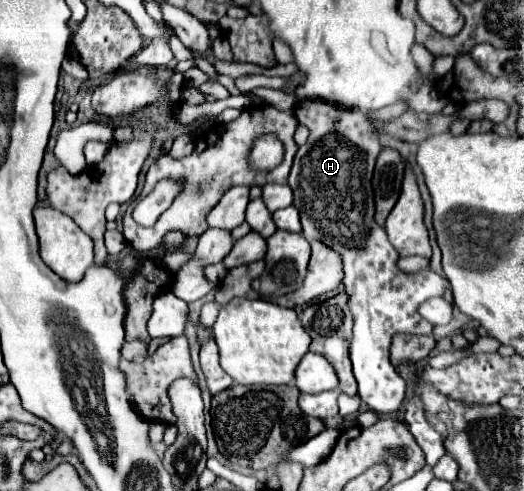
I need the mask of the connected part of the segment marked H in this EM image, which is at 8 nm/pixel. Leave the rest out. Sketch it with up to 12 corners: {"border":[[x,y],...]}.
{"border":[[300,99],[290,171],[302,235],[342,253],[358,395],[396,413],[394,333],[450,287],[404,273],[374,219],[382,151],[356,109]]}

